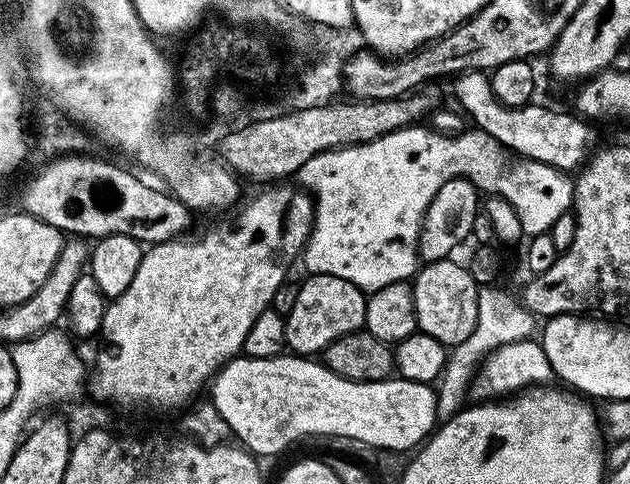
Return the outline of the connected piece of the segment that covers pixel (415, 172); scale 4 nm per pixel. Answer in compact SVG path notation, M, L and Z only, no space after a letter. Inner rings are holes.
M404 127L375 141L338 147L336 151L321 151L311 157L307 165L300 167L295 176L296 182L313 196L314 201L313 228L303 252L303 263L305 259L309 275L343 277L343 281L351 281L366 293L392 283L412 280L419 270L421 226L427 209L435 193L439 193L447 181L458 177L470 179L478 192L510 203L519 213L521 234L525 237L552 232L555 221L570 214L574 180L566 172L530 159L518 158L514 161L510 152L495 141L495 137L480 129L466 129L452 136L426 127Z

